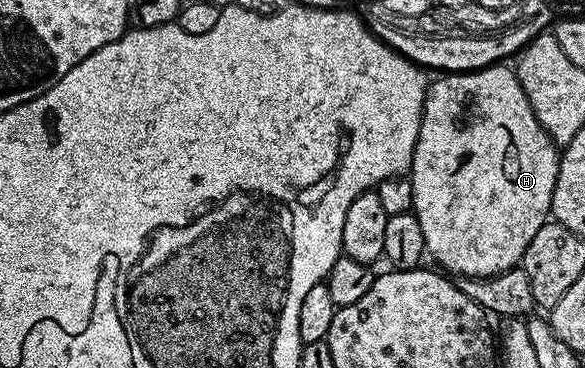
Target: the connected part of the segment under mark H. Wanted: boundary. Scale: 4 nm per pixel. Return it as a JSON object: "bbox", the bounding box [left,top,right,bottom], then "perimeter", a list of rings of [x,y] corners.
{"bbox":[408,65,560,279],"perimeter":[[[506,65],[483,67],[480,71],[443,74],[438,77],[442,79],[436,80],[435,83],[433,80],[429,84],[426,103],[422,107],[420,133],[416,141],[412,165],[408,172],[408,178],[412,185],[412,197],[414,198],[412,213],[420,221],[420,229],[424,232],[426,255],[429,258],[434,258],[439,263],[437,266],[443,272],[454,277],[491,279],[494,275],[499,275],[508,269],[519,266],[532,237],[536,237],[536,233],[540,233],[540,229],[548,222],[550,215],[552,189],[556,185],[560,151],[556,144],[550,140],[550,135],[540,125],[540,121],[536,121],[536,113],[532,113],[532,105],[520,85],[517,74],[511,68],[509,71],[508,68],[502,66]]]}

